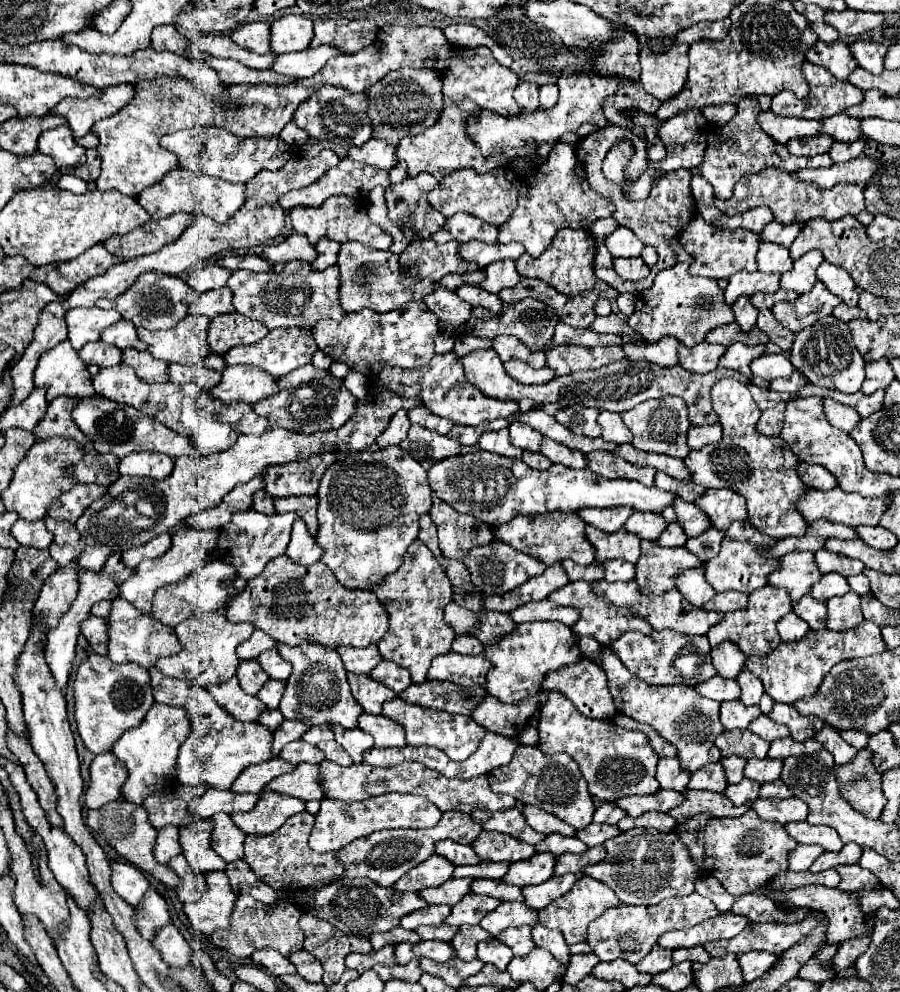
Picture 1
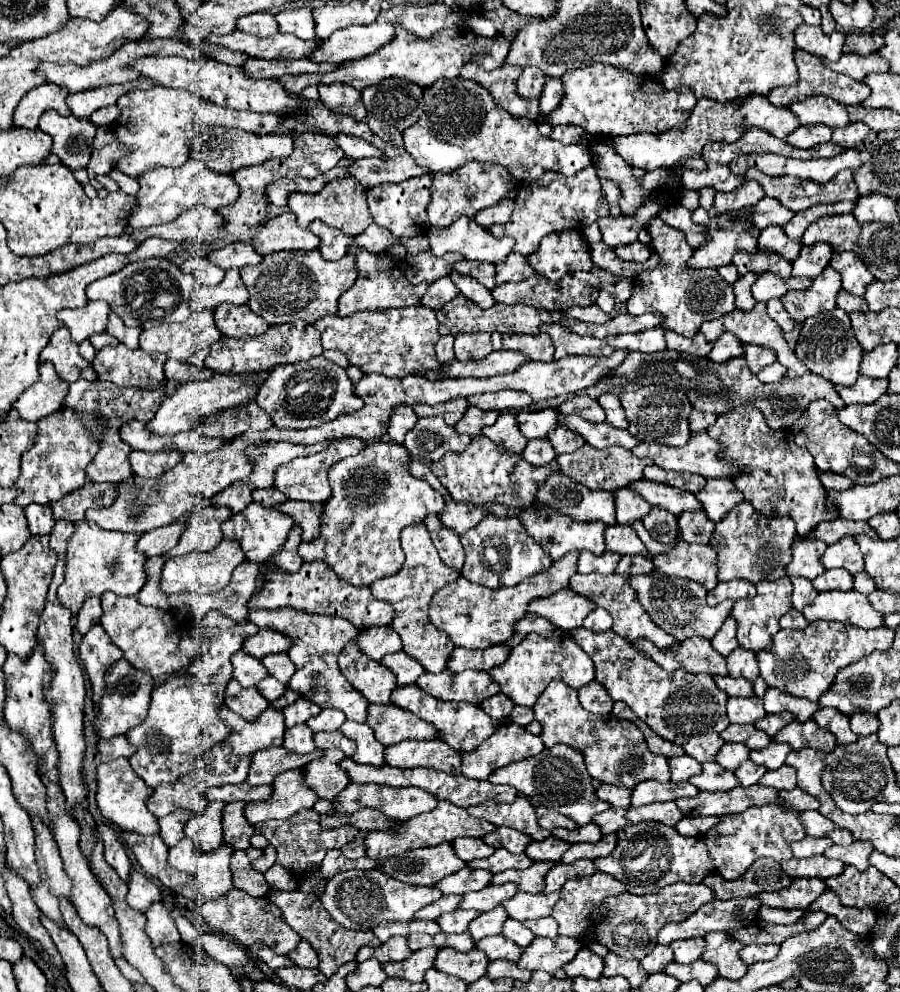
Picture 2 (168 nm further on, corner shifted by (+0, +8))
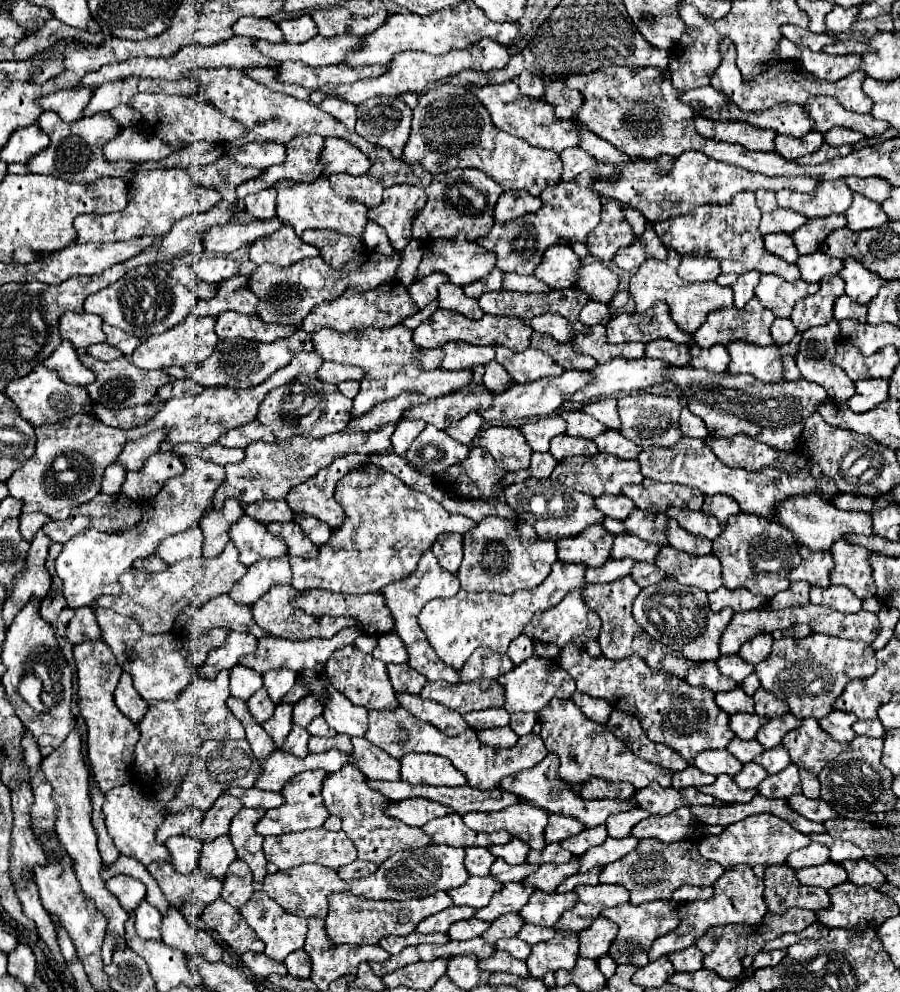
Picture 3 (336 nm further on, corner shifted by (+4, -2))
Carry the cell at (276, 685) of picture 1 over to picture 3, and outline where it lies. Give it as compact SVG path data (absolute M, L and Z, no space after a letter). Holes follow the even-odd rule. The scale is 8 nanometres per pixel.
M261 688L257 690L249 700L247 700L247 706L249 706L249 712L253 714L253 718L261 724L265 720L269 720L273 716L273 710L275 710L275 702L271 702L271 698L267 696L267 690Z

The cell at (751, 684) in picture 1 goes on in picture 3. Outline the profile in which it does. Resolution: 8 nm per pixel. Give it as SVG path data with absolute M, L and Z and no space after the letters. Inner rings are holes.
M731 654L731 656L721 656L717 660L717 666L721 670L723 676L727 678L733 678L735 682L743 682L751 672L753 672L753 666L743 662L743 658L739 654Z

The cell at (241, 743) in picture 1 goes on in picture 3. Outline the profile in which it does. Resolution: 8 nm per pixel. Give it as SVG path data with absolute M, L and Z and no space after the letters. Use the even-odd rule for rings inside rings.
M277 704L275 708L275 714L263 722L263 730L273 738L273 744L275 744L275 750L279 750L289 734L289 730L293 728L293 722L291 722L291 710L293 710L293 704Z

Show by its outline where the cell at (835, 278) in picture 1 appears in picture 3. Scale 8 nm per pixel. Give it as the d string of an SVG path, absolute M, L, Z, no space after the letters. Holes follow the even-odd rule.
M855 258L843 260L843 268L841 268L839 276L845 282L845 294L859 304L867 304L869 298L875 296L877 290L883 286L883 280L877 274L871 274Z

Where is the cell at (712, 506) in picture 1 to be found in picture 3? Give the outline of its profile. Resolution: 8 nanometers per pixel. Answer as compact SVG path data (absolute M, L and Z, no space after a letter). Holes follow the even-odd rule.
M713 494L713 496L705 496L705 502L703 502L701 510L705 514L715 516L719 522L725 524L729 516L739 512L739 506L735 506L735 500L727 494Z

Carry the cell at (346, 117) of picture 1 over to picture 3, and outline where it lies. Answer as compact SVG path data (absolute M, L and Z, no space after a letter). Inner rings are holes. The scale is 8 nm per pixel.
M325 98L321 104L319 104L321 110L325 110L327 114L331 114L333 118L337 118L339 122L343 122L349 130L355 130L355 104L349 104L341 98Z

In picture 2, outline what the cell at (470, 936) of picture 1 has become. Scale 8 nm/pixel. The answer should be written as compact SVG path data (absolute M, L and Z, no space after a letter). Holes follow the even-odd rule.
M503 906L499 908L493 908L489 912L483 912L479 918L475 918L469 926L469 932L473 936L473 940L481 940L481 938L487 938L487 936L493 936L493 934L499 934L501 928L503 928L503 922L507 920L507 912Z

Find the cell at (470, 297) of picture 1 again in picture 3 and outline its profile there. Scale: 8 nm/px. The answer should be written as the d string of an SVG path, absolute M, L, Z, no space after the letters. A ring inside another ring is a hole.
M445 282L443 286L439 286L439 308L461 312L463 316L467 316L471 320L479 320L485 314L479 308L479 304L477 304L475 298L465 296L465 292L461 290L461 286L455 286L451 282Z

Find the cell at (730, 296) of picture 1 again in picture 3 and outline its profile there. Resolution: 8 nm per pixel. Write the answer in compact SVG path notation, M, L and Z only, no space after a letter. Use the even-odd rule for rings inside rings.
M743 192L739 194L739 198L733 198L733 202L727 206L703 204L685 216L655 222L653 228L661 242L665 246L673 246L681 256L717 258L725 274L745 274L749 270L759 270L761 274L777 274L787 282L795 282L799 278L797 266L777 256L771 256L771 252L763 248L759 220L761 210L755 204L755 194Z

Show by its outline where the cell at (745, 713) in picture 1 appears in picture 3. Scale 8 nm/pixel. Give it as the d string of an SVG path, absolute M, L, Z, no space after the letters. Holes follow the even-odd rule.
M733 714L733 716L729 716L729 728L743 740L753 740L765 722L767 722L767 718L759 718L757 714Z

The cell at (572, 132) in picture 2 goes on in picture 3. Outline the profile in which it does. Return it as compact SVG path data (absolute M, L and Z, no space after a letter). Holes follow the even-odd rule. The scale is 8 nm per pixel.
M509 80L503 84L489 84L483 88L475 88L473 86L473 94L485 104L485 108L491 114L491 120L495 126L499 126L499 130L505 130L517 138L523 138L525 142L529 142L531 146L543 148L543 150L555 150L557 154L561 154L565 148L577 146L579 144L579 132L575 122L571 120L557 120L553 116L553 106L547 104L545 100L533 100L527 98L519 92L517 82Z

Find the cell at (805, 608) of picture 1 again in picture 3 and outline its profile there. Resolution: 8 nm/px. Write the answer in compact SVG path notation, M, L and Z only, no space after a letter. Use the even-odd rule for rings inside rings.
M795 582L787 590L775 594L771 598L769 606L773 610L781 610L781 608L789 608L789 606L807 604L809 602L809 588L811 588L811 584L807 584L807 582Z

